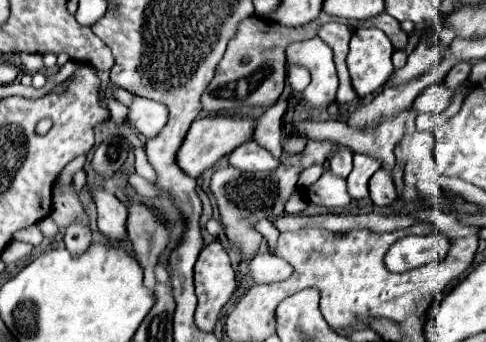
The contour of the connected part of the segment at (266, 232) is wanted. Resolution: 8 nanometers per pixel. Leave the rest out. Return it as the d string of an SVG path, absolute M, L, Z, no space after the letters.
M263 219L259 221L255 225L255 229L265 238L269 246L269 251L273 253L274 247L276 246L276 241L278 239L278 235L280 233L278 229L276 229L273 223L270 222L268 219Z

